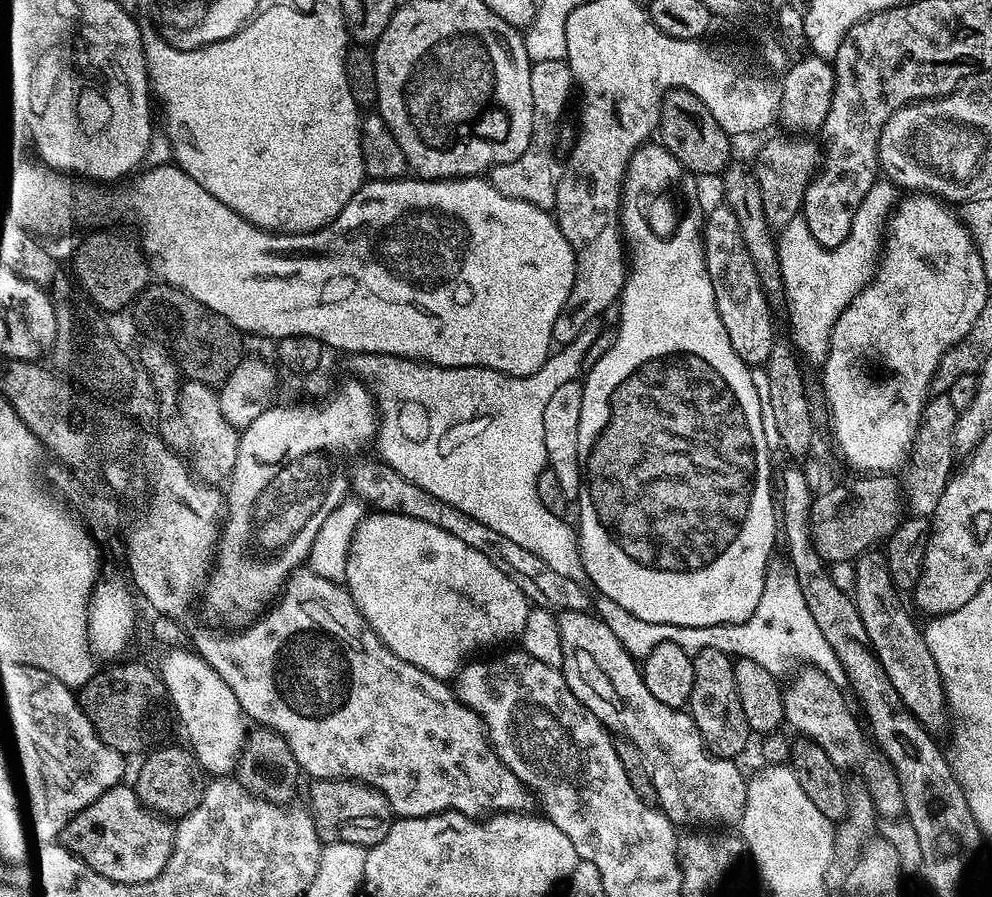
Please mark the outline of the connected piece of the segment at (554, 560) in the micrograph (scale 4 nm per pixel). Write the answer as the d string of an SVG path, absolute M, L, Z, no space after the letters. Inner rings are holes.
M601 317L590 318L586 330L572 344L553 351L548 361L529 376L503 376L498 370L489 368L440 368L437 364L408 360L402 356L362 362L368 380L384 388L384 396L392 403L392 412L396 415L400 444L381 446L383 463L442 503L456 507L483 525L498 530L503 537L542 558L556 573L574 580L584 576L577 529L573 525L571 528L567 519L550 514L538 500L538 476L548 468L542 413L546 410L546 402L550 402L554 390L558 390L562 382L570 382L581 375L589 359L588 351L600 336L600 323Z

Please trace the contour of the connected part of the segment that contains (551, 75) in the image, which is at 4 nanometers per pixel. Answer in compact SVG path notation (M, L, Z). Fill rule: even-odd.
M567 59L538 62L530 70L530 98L534 98L534 126L532 141L527 150L514 162L501 164L490 172L490 182L502 194L515 200L530 202L545 210L556 207L558 182L562 175L562 160L556 157L556 127L568 104L568 95L574 92L572 71Z

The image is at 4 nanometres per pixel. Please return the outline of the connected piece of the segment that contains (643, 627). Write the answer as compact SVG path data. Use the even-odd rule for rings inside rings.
M773 558L768 561L766 578L762 586L762 598L758 598L758 606L754 606L754 614L737 624L715 624L714 626L674 626L673 624L655 624L642 622L642 618L634 618L618 602L610 602L610 598L600 596L594 604L595 611L610 630L614 630L614 638L622 642L622 646L634 658L643 658L654 650L654 646L662 646L662 642L674 642L674 646L682 646L690 657L696 656L698 650L722 650L722 654L733 658L750 658L770 670L770 674L783 677L783 672L791 664L811 666L821 672L837 686L848 684L848 675L844 672L842 662L830 650L830 642L822 638L822 630L814 623L810 609L806 606L806 598L802 598L802 590L798 586L798 578L794 578L792 564L787 558Z

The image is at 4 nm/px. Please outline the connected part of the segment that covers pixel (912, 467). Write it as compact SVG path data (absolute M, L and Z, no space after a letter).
M935 393L924 406L924 418L916 432L913 451L904 466L902 475L909 509L920 516L931 517L936 512L939 499L946 488L946 482L954 471L954 446L956 447L956 426L959 416L949 393Z

